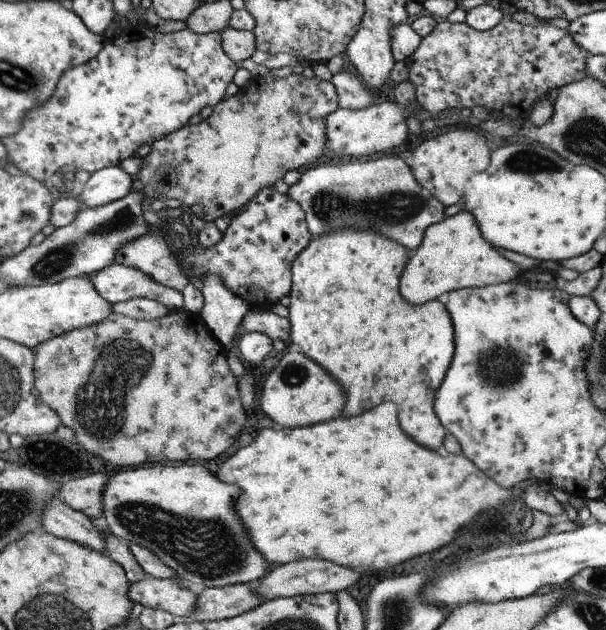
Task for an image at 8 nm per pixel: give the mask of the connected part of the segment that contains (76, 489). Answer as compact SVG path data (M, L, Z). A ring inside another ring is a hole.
M97 472L61 484L58 498L89 517L103 516L103 492L109 476Z

